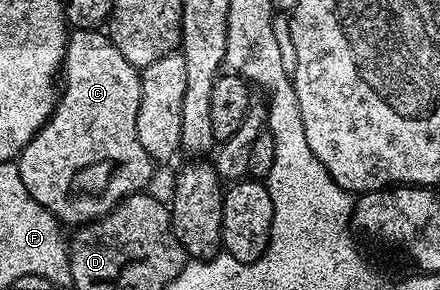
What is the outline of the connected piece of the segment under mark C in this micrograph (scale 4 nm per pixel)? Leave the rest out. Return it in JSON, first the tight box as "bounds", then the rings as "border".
{"bounds":[18,29,154,226],"border":[[[72,29],[64,52],[62,88],[56,108],[48,122],[39,129],[20,152],[18,164],[26,191],[56,216],[65,226],[87,225],[109,213],[117,202],[131,193],[149,188],[154,162],[150,154],[138,143],[138,107],[140,106],[140,74],[114,47],[107,32],[94,29]]]}

